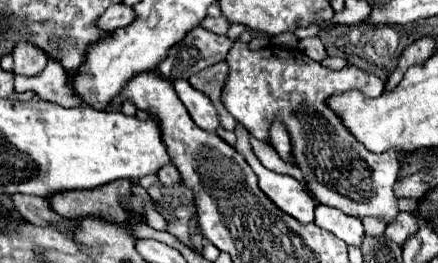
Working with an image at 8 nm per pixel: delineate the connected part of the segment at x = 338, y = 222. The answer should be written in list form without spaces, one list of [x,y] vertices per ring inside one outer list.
[[[317,205],[315,223],[321,229],[331,231],[333,235],[337,235],[349,247],[361,247],[361,243],[365,239],[365,231],[363,231],[361,219],[349,217],[349,215],[341,213],[341,211],[333,209],[333,207],[327,207],[327,205]]]

